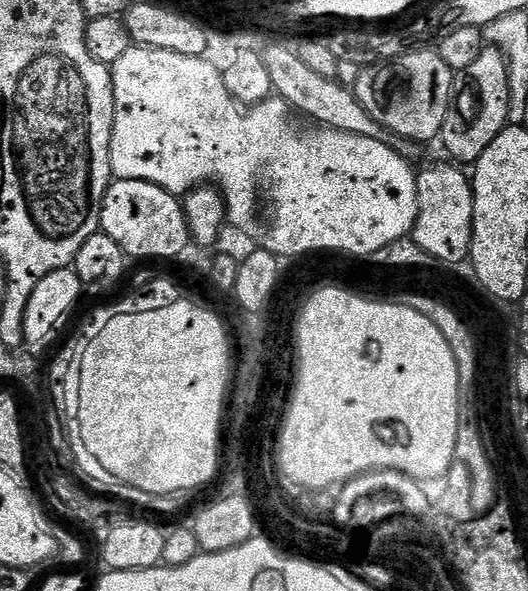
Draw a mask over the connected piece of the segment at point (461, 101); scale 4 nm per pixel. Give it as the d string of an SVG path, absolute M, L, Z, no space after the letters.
M487 46L475 58L467 70L456 73L453 78L453 93L447 106L447 118L439 137L449 151L448 159L461 166L472 166L477 159L495 142L495 138L509 124L509 75L503 54Z

